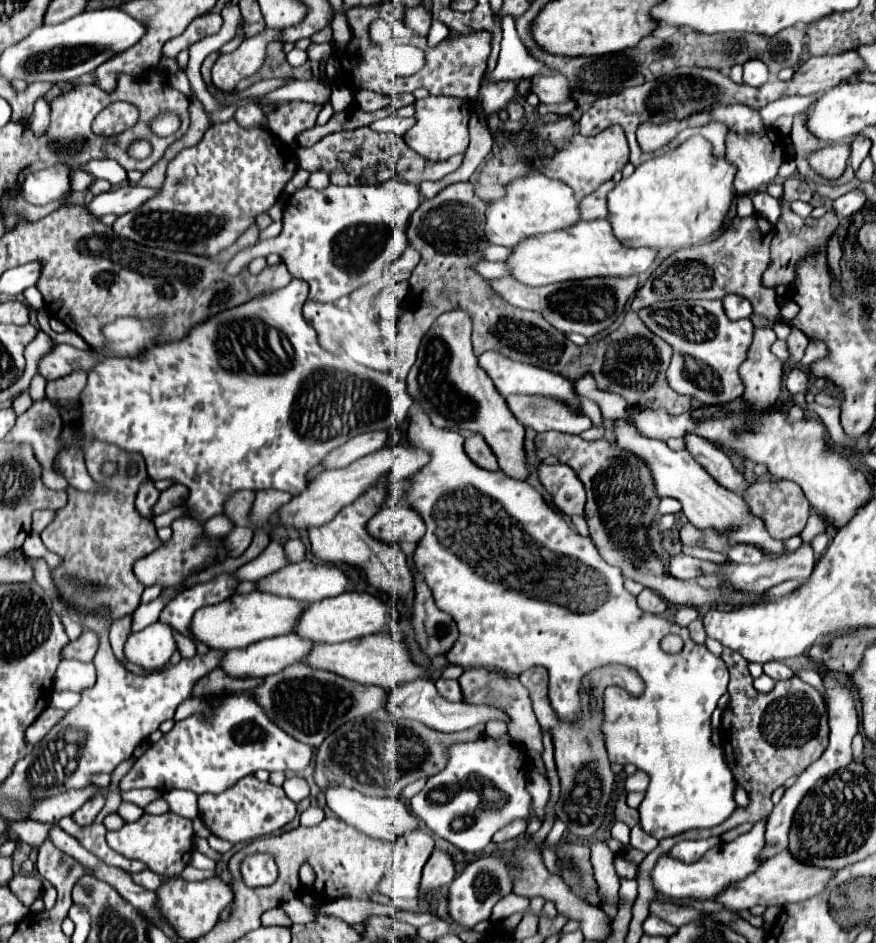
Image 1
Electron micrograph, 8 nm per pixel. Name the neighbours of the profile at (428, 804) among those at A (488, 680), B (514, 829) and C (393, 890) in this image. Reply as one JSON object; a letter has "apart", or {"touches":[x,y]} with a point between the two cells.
{"A":{"touches":[515,742]},"B":{"touches":[514,820]},"C":{"touches":[428,831]}}

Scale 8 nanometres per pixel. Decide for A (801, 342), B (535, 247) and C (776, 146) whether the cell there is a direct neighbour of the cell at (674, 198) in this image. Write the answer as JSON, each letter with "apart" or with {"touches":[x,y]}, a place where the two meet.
{"A":"apart","B":{"touches":[621,242]},"C":{"touches":[734,173]}}

